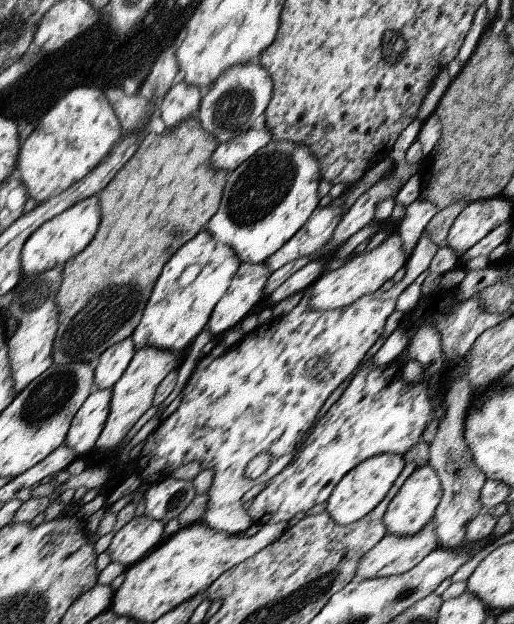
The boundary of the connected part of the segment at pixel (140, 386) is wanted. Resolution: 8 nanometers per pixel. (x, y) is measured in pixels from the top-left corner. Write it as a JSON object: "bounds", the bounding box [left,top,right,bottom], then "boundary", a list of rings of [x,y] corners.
{"bounds":[95,348,183,452],"boundary":[[[142,348],[135,352],[128,368],[116,385],[111,389],[111,404],[107,422],[98,438],[95,449],[98,451],[117,452],[118,446],[126,438],[126,434],[134,428],[134,424],[144,416],[144,412],[153,406],[156,388],[172,370],[178,370],[183,360],[182,355],[174,352],[158,350],[158,348]]]}

